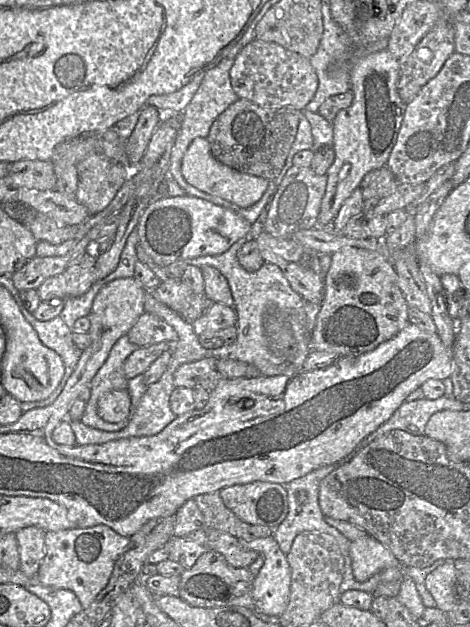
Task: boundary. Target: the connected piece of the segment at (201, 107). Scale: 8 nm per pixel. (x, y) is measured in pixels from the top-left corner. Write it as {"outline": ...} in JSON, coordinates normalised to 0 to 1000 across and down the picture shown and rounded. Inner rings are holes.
{"outline":[[[477,91],[455,107],[434,115],[434,126],[430,129],[430,134],[417,145],[406,163],[383,182],[383,204],[372,223],[372,230],[364,241],[357,265],[357,278],[400,311],[415,313],[434,317],[438,321],[445,321],[453,325],[491,333],[511,344],[515,344],[517,348],[521,348],[532,357],[538,357],[549,349],[555,337],[568,327],[577,311],[581,309],[581,305],[585,301],[583,287],[570,287],[572,289],[570,298],[549,322],[545,322],[532,330],[513,332],[470,314],[443,309],[434,305],[415,300],[391,285],[385,274],[385,258],[402,230],[411,225],[411,222],[419,219],[438,220],[445,214],[449,199],[453,198],[457,190],[474,177],[479,177],[494,164],[498,164],[509,158],[509,155],[502,152],[491,137],[491,126],[487,120],[496,100],[498,93]]]}

